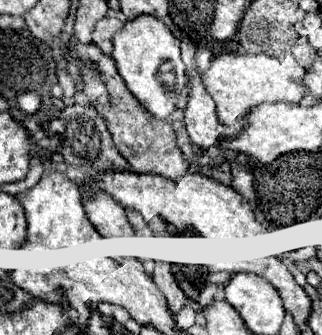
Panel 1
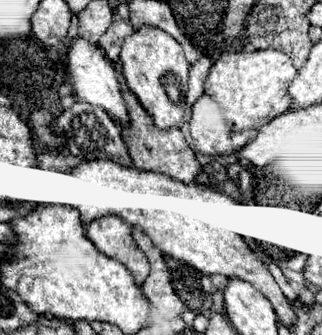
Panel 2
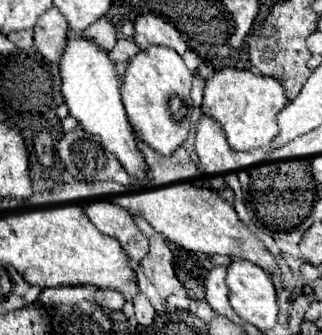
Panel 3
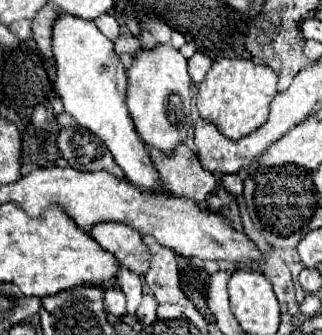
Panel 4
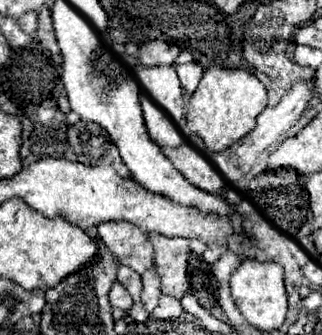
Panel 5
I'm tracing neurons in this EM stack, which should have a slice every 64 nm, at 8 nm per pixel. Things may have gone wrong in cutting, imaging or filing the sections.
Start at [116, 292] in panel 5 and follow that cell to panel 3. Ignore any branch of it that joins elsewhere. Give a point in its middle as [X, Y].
[106, 297]

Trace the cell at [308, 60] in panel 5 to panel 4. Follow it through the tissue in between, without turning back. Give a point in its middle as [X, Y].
[314, 50]

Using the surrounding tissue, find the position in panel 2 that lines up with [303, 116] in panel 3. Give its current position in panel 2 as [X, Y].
[302, 89]

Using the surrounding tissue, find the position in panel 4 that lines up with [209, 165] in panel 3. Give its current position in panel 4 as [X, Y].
[206, 153]

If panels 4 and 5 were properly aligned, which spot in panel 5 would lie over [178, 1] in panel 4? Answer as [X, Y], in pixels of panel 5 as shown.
[171, 10]

